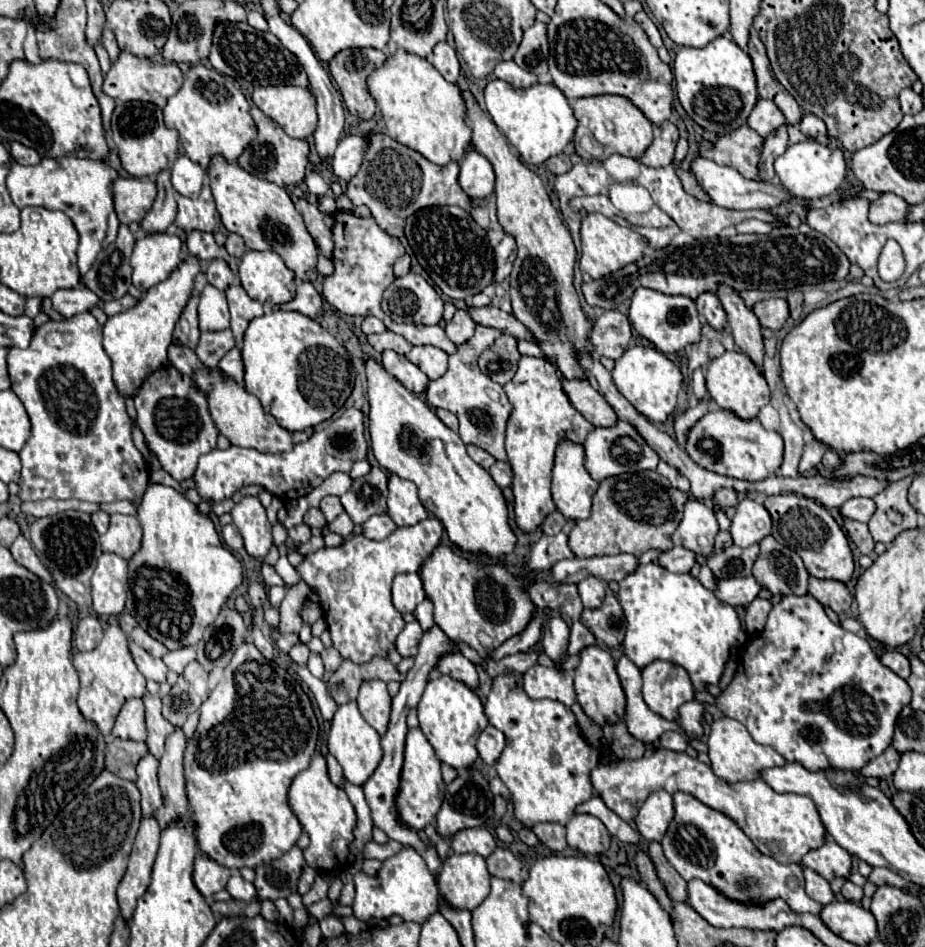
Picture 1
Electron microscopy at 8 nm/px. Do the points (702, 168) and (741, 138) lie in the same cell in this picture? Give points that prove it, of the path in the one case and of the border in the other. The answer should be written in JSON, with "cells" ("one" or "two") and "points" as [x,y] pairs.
{"cells":"two","points":[[701,156],[712,159],[712,161],[716,161],[720,165],[727,165],[732,167],[732,169],[736,169],[744,179],[760,180]]}

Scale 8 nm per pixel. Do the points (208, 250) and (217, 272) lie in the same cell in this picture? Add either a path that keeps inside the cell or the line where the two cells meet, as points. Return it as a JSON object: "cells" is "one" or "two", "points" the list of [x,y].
{"cells":"two","points":[[206,264],[214,259],[224,259],[230,266],[233,274],[237,275]]}

